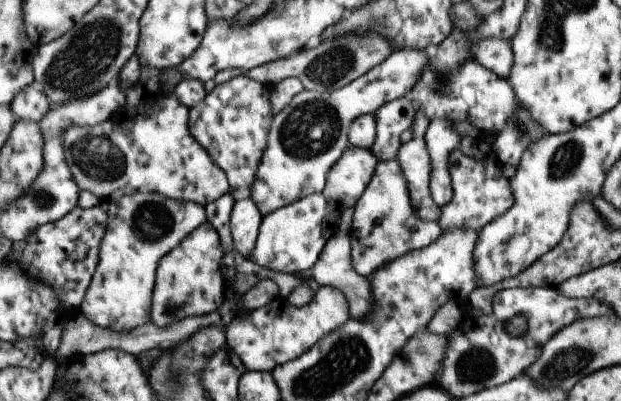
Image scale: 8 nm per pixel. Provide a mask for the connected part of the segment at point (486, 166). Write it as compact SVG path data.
M455 149L448 156L448 173L452 197L440 209L441 214L436 222L440 230L453 227L468 228L477 233L487 223L508 211L514 203L509 180L503 177L501 165L493 153L483 156L483 159L475 160Z

